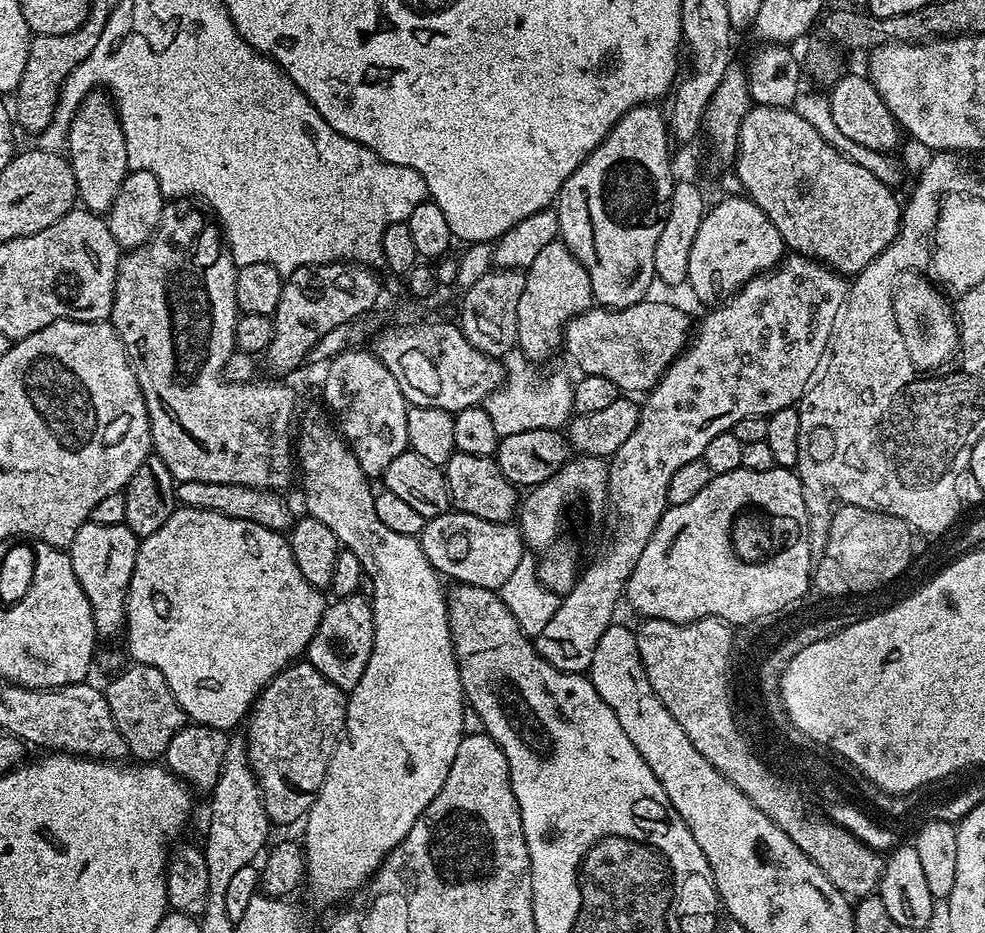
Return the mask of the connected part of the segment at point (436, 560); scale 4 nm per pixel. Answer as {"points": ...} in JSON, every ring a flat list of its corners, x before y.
{"points":[[449,510,425,521,422,526,418,539,427,560,433,569,455,583,499,591,526,555,519,527,510,522,490,522,474,514]]}

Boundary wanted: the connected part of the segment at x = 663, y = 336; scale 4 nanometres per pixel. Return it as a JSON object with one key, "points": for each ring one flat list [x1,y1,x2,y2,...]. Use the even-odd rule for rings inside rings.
{"points":[[645,298,634,306,629,308,606,308,603,306,593,306,588,309,587,312,584,312,580,316,576,316,568,323,564,328,564,342,563,347,568,348,568,352,572,355,572,360,577,364,581,369,579,370,585,376,601,376,602,378,610,378,610,382,614,382,614,386,620,389,621,393,624,394,636,394,632,392,640,392,639,394,646,394,648,391,655,386,658,381,662,378,662,374,666,371,673,362,680,357,680,353,688,347,688,341,690,339,690,333,693,331,694,324,693,321,688,321,688,316,680,308,675,308,672,304,667,304,664,300,652,300,653,298]]}

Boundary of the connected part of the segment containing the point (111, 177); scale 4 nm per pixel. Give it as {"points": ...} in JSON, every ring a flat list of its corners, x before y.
{"points":[[107,91,88,93,88,97,81,102,79,110,66,129,66,136,66,155,74,170,79,203,89,212,107,213,114,198,118,198,118,190,122,188,122,182,130,171,126,134,120,125,120,114]]}

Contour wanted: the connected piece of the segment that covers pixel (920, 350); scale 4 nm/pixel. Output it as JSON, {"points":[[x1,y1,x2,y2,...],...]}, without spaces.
{"points":[[902,274,896,280,895,303,896,323,910,355,911,364,919,372,940,370,959,349,959,339,954,336,957,325,950,324,952,320,946,308,947,302,942,302,937,292,930,290,926,282,922,282,918,276]]}

